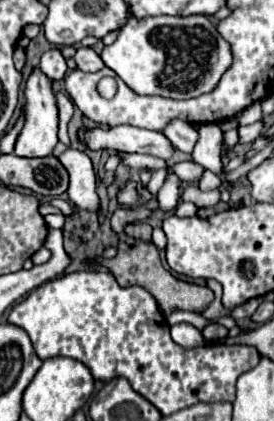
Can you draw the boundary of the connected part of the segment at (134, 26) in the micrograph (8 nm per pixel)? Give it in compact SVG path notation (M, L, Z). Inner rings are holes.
M149 16L129 18L121 28L117 40L103 48L101 58L131 90L137 94L157 94L165 98L195 98L217 86L221 74L229 68L231 50L229 44L217 34L215 24L207 16Z

